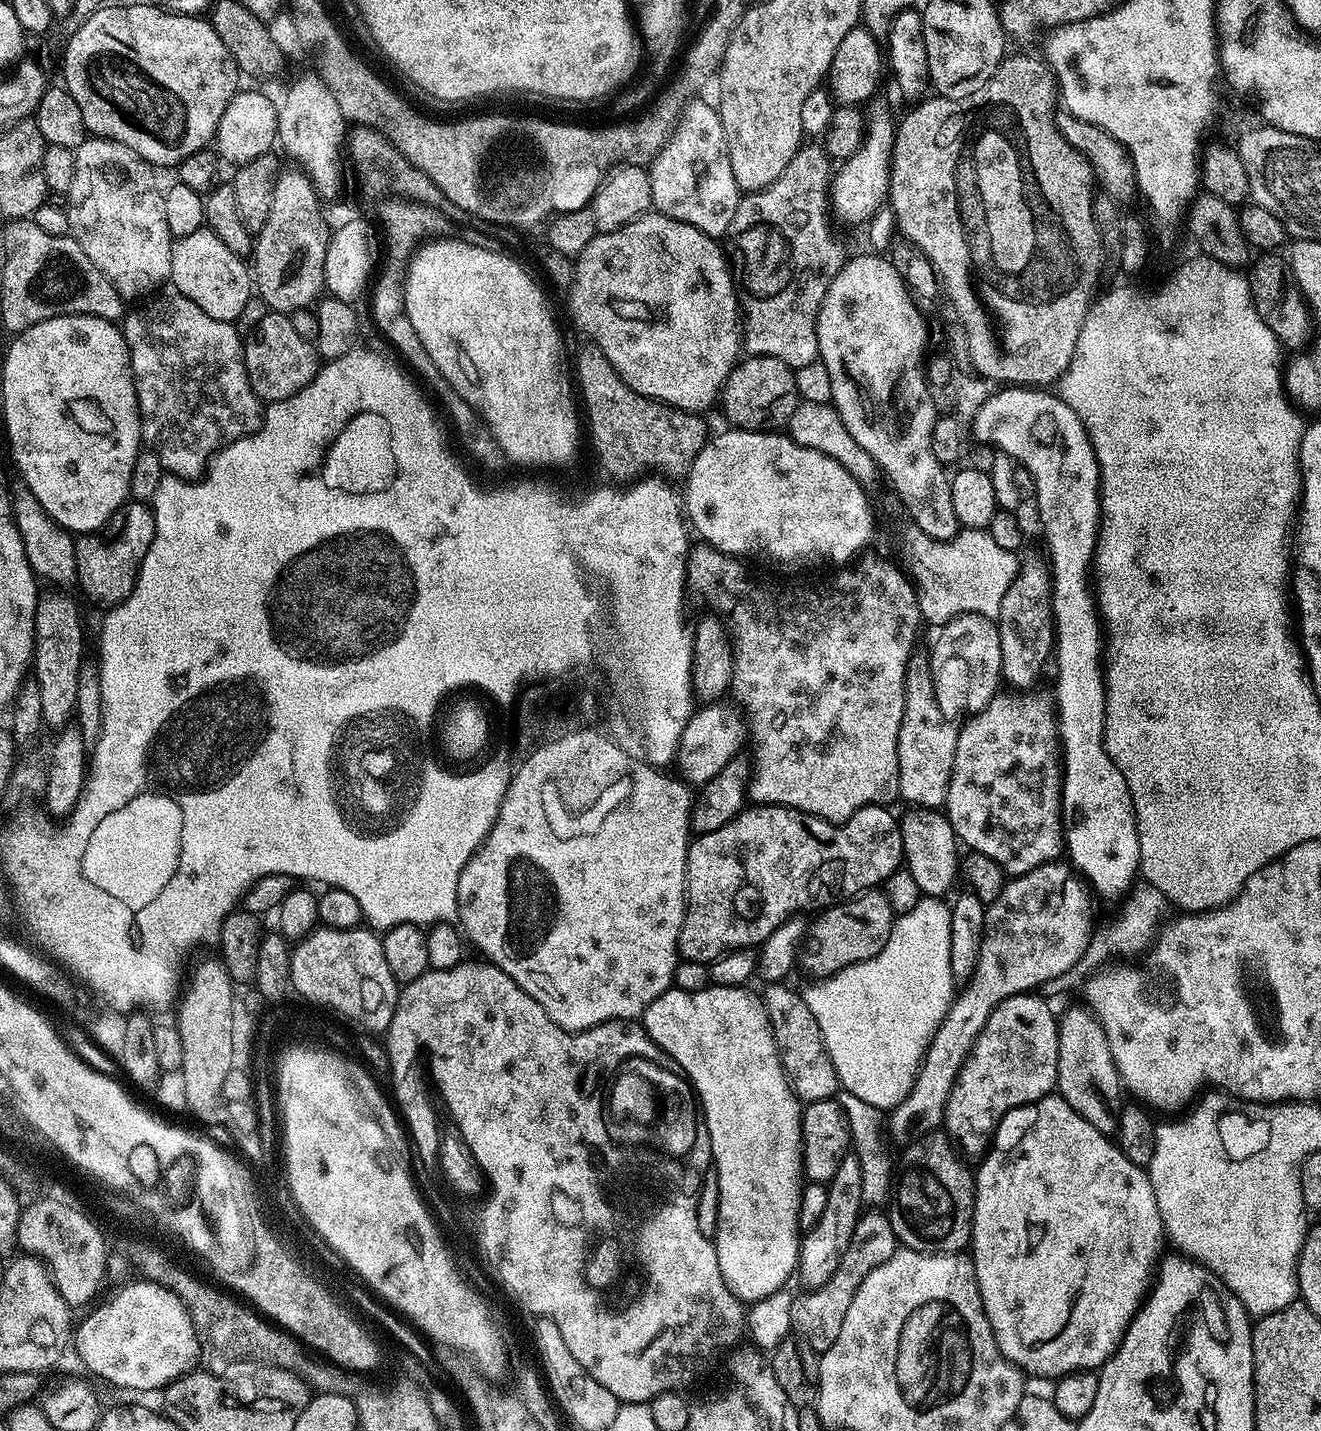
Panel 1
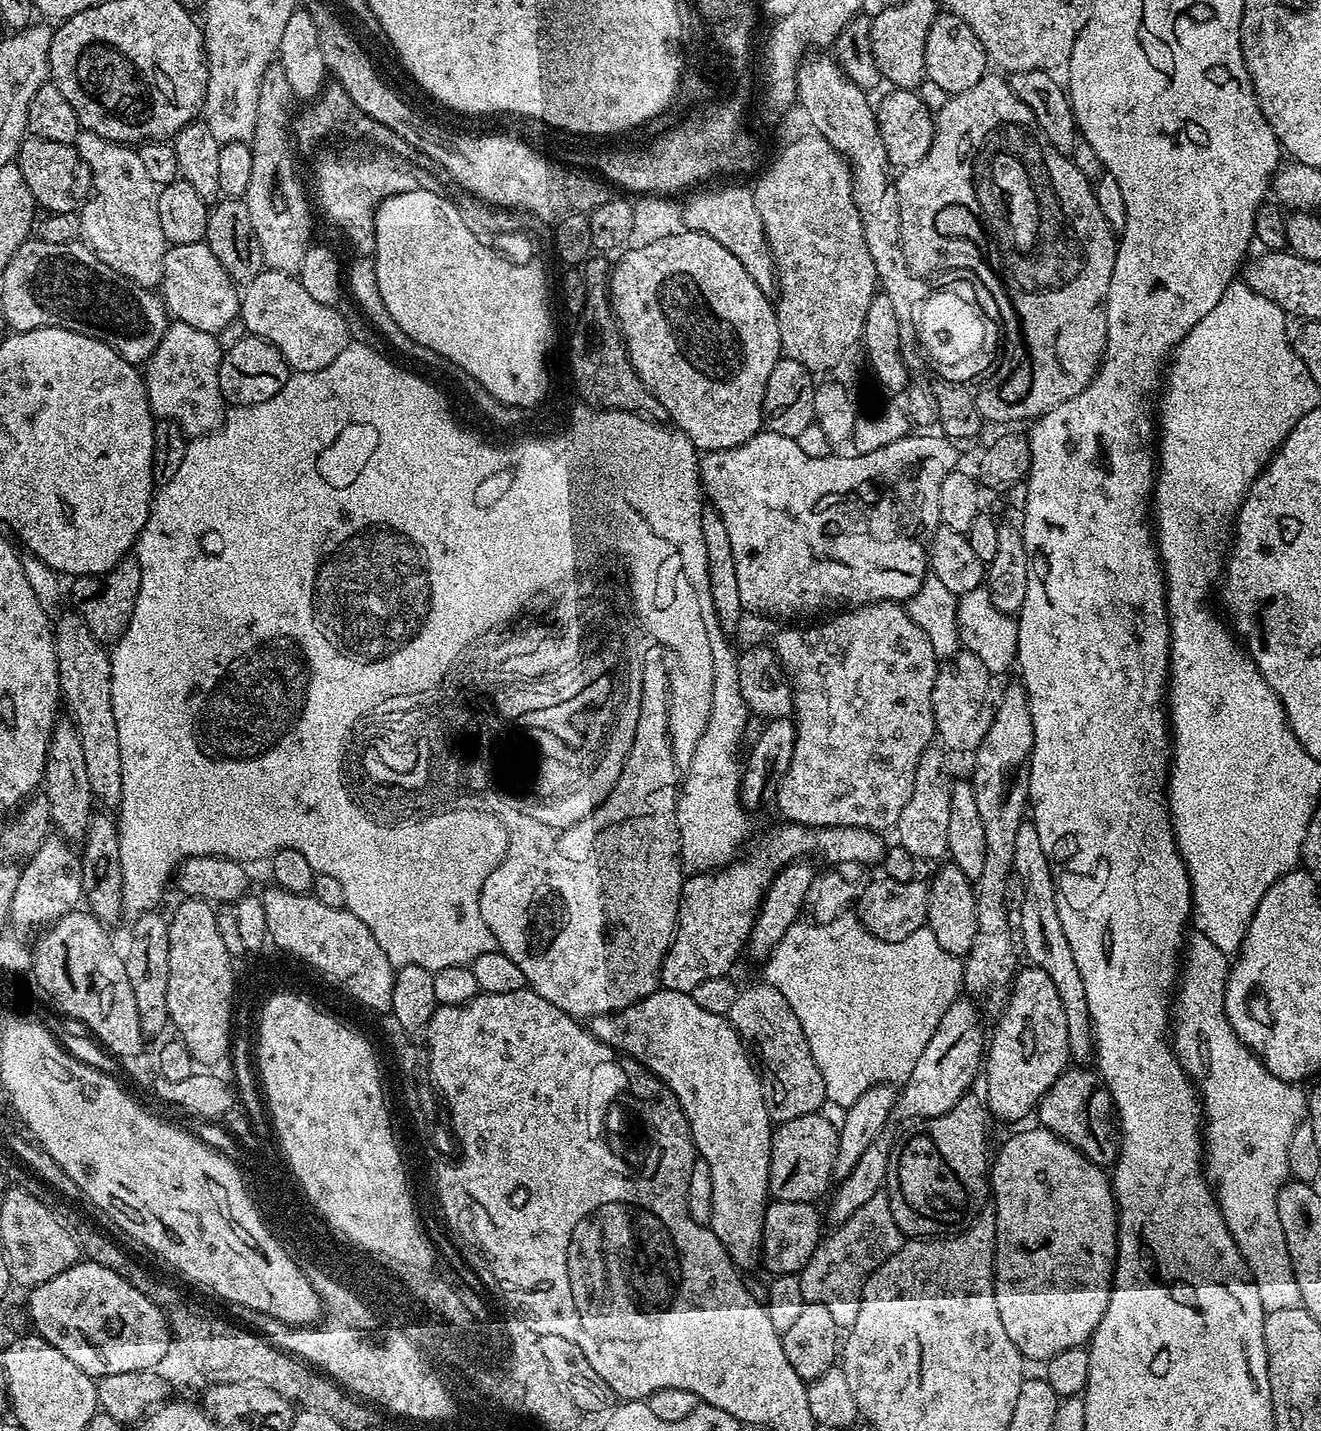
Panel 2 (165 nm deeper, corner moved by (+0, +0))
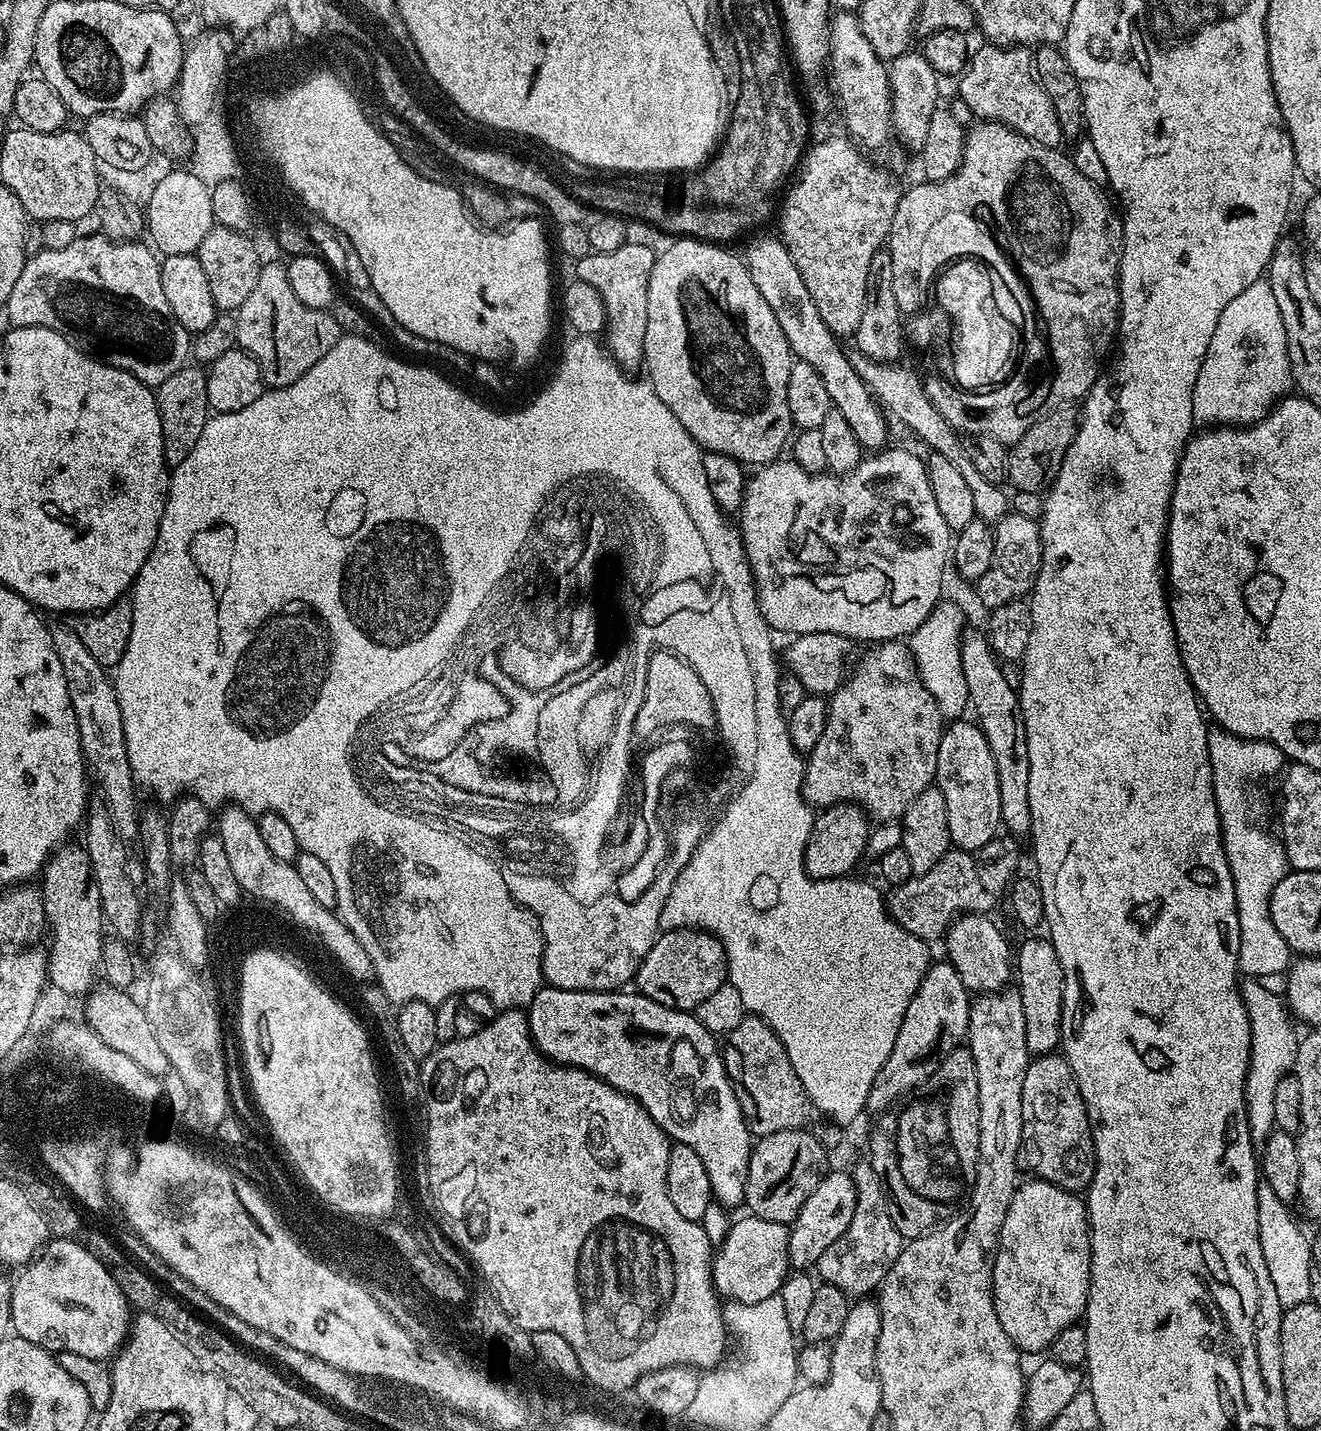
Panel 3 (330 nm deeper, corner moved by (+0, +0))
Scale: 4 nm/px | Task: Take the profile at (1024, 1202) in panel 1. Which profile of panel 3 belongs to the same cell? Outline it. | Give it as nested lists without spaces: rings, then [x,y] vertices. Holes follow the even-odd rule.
[[[1028,1178],[1028,1181],[1021,1183],[1016,1189],[1014,1198],[1010,1198],[1010,1210],[1006,1210],[1006,1222],[1002,1222],[1000,1231],[1000,1246],[996,1249],[996,1261],[994,1262],[994,1282],[992,1293],[994,1294],[994,1310],[998,1310],[998,1322],[1002,1322],[1002,1330],[1014,1342],[1014,1346],[1020,1349],[1021,1353],[1040,1352],[1051,1349],[1052,1343],[1062,1330],[1073,1327],[1083,1317],[1088,1305],[1088,1279],[1092,1269],[1092,1232],[1088,1228],[1088,1210],[1085,1201],[1077,1193],[1069,1192],[1067,1188],[1060,1188],[1051,1184],[1048,1180],[1039,1178]]]

